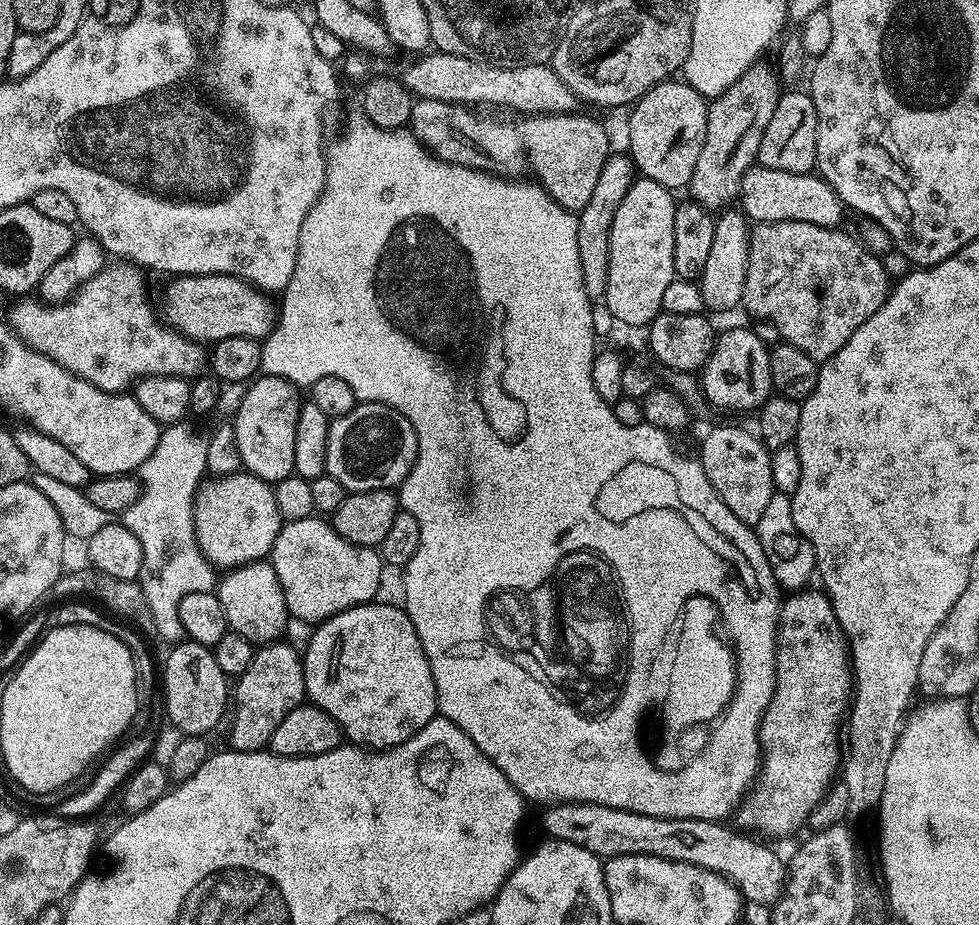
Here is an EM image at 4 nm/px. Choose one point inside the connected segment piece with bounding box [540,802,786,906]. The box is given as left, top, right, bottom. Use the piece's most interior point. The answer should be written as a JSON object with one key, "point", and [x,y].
{"point":[754,869]}

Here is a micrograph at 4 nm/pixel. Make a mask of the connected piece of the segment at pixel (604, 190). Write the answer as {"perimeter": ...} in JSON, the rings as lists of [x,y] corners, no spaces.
{"perimeter":[[[609,155],[606,166],[602,166],[602,174],[598,174],[598,182],[590,193],[590,202],[580,208],[576,217],[578,262],[582,262],[582,282],[586,286],[586,294],[594,302],[603,301],[606,294],[610,278],[610,226],[614,226],[614,214],[618,214],[618,206],[622,206],[622,198],[626,198],[633,179],[634,165],[631,156]]]}

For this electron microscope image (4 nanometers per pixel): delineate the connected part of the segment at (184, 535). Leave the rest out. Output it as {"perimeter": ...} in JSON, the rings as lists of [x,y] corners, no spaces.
{"perimeter":[[[184,422],[171,424],[161,431],[154,453],[150,454],[150,458],[138,470],[138,478],[143,486],[139,500],[122,514],[122,523],[142,545],[142,570],[139,572],[137,583],[154,618],[155,635],[168,641],[168,644],[179,643],[185,637],[182,622],[178,617],[178,602],[188,594],[211,592],[216,586],[215,569],[201,554],[196,523],[193,520],[195,497],[207,473],[205,464],[208,442],[203,435],[200,437],[194,434],[186,425]]]}

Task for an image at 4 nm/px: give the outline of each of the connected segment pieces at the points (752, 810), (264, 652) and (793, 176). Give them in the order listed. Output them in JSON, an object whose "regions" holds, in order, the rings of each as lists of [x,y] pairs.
{"regions":[[[[812,591],[793,593],[781,605],[776,633],[776,690],[760,726],[762,773],[758,778],[758,787],[743,801],[738,812],[738,816],[744,819],[745,829],[757,828],[772,836],[788,836],[800,827],[803,829],[808,823],[810,810],[818,806],[828,787],[834,783],[842,764],[842,725],[854,691],[847,640],[833,612],[832,603],[825,593]]],[[[287,642],[259,645],[250,666],[238,677],[237,684],[234,688],[234,720],[229,745],[237,752],[263,751],[271,743],[274,730],[286,714],[303,703],[307,695],[301,653]]],[[[753,166],[746,170],[742,185],[742,211],[749,221],[756,224],[766,222],[810,222],[814,226],[837,227],[846,213],[836,192],[819,175],[806,172],[787,172]]]]}

